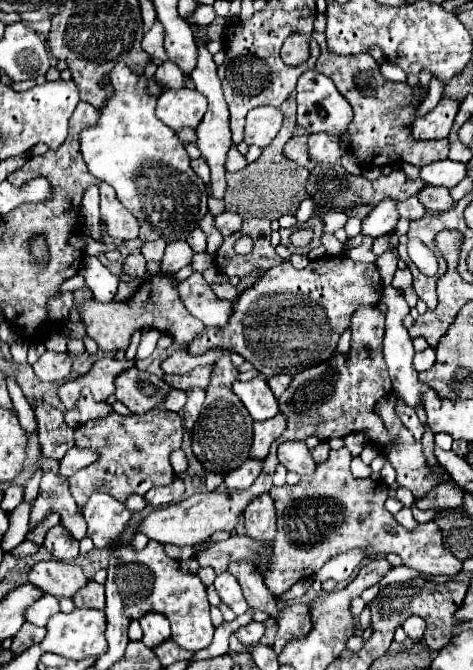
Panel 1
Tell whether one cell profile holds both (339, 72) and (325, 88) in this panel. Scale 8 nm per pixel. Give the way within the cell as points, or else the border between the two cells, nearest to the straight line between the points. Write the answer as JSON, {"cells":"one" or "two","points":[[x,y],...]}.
{"cells":"two","points":[[315,68],[333,80],[337,91],[347,99],[352,107],[353,119],[350,120],[344,134]]}

